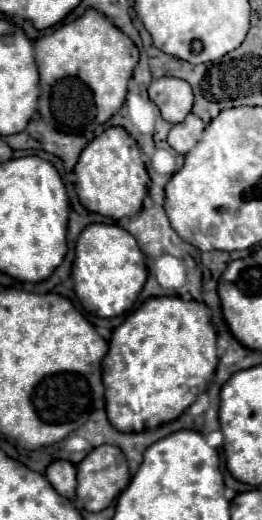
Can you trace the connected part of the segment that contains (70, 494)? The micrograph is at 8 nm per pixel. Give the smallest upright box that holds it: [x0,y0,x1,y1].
[45,460,77,500]

